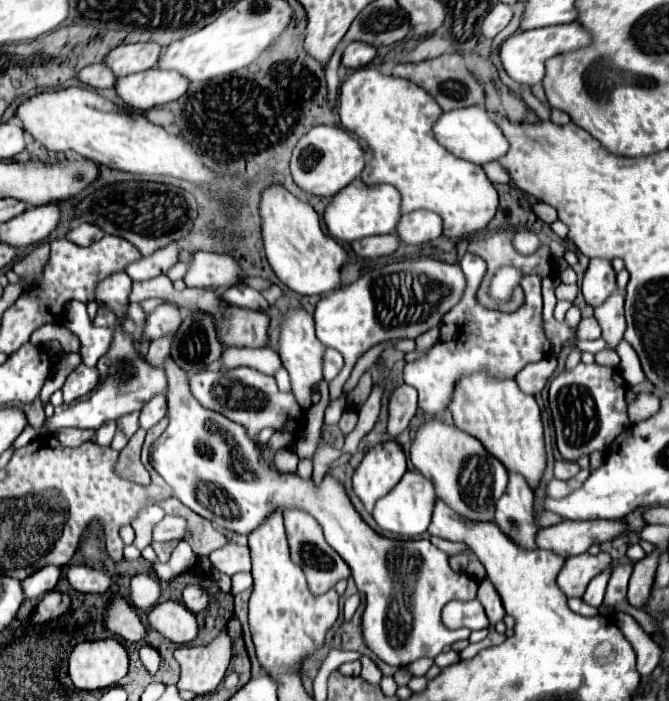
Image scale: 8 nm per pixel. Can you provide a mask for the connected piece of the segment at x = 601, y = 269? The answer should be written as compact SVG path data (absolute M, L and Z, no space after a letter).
M592 258L582 280L582 294L592 308L598 308L616 290L616 272L610 260Z

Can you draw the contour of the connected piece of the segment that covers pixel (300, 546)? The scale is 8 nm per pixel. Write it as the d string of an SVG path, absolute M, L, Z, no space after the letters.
M284 510L284 526L286 526L286 534L288 534L288 544L290 544L290 558L294 564L298 564L302 568L302 572L306 574L308 580L308 590L314 596L322 596L326 594L330 588L336 586L336 582L346 580L350 576L350 568L346 566L346 562L328 546L328 542L322 536L322 528L318 526L318 522L314 522L314 518L310 518L310 514L300 512L300 510Z

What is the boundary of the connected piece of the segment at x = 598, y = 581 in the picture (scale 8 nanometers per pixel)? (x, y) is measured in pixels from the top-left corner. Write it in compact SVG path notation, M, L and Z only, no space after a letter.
M612 568L606 570L604 574L598 574L586 588L586 594L584 594L584 602L598 608L602 604L602 598L604 598L604 590L606 590L606 584L608 584L608 578L612 574Z

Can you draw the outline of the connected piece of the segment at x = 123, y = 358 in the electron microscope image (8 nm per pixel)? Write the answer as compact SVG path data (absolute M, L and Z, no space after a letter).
M116 332L114 344L108 350L108 354L104 354L96 368L100 370L100 384L88 392L86 396L62 404L54 410L52 418L44 420L44 428L48 432L58 432L60 428L72 426L72 428L100 428L106 420L118 420L124 414L130 414L134 410L142 410L142 406L154 396L154 394L164 394L164 370L162 368L152 368L148 366L134 350L134 342L130 336L124 336L122 332Z

